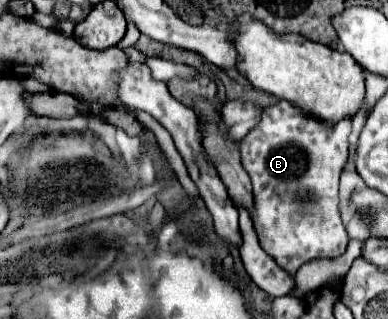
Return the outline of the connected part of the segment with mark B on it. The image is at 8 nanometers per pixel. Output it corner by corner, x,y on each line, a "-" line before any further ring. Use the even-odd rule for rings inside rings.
279,101
263,111
259,125
241,141
241,159
253,181
253,225
261,239
261,247
291,275
295,275
303,263
315,257
339,257
347,247
349,239
339,217
337,189
341,169
347,163
349,133
349,117
329,127
305,115
297,105
-
297,191
313,193
311,201
301,203
295,199

